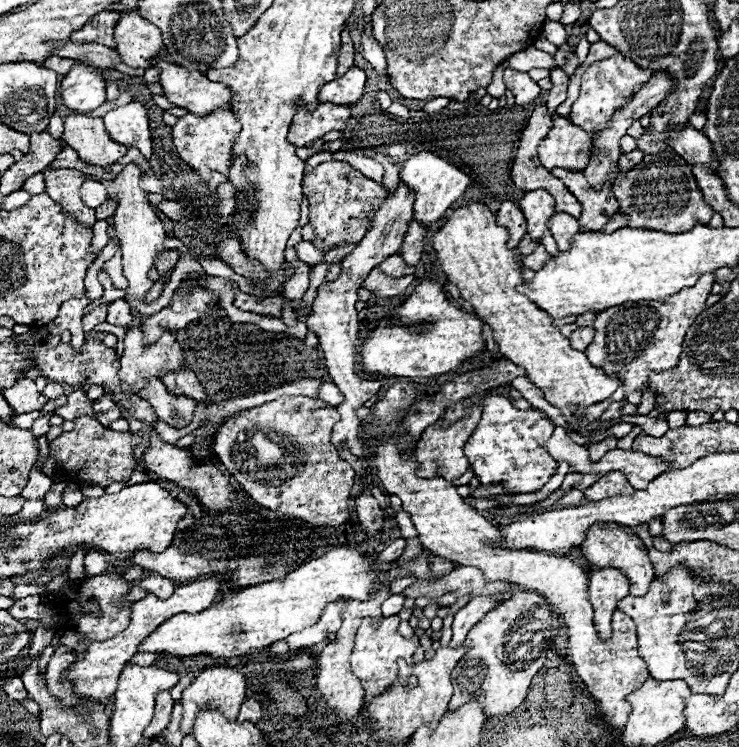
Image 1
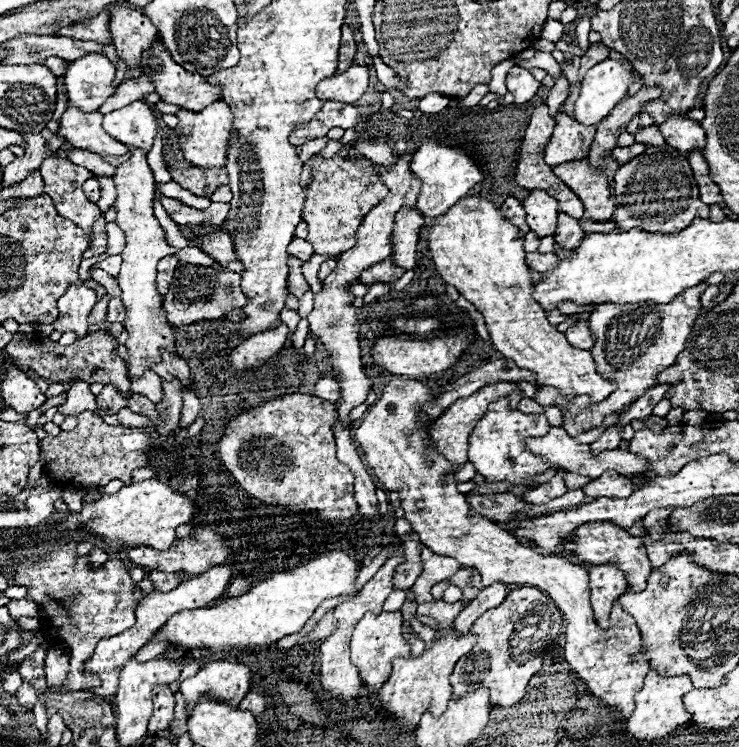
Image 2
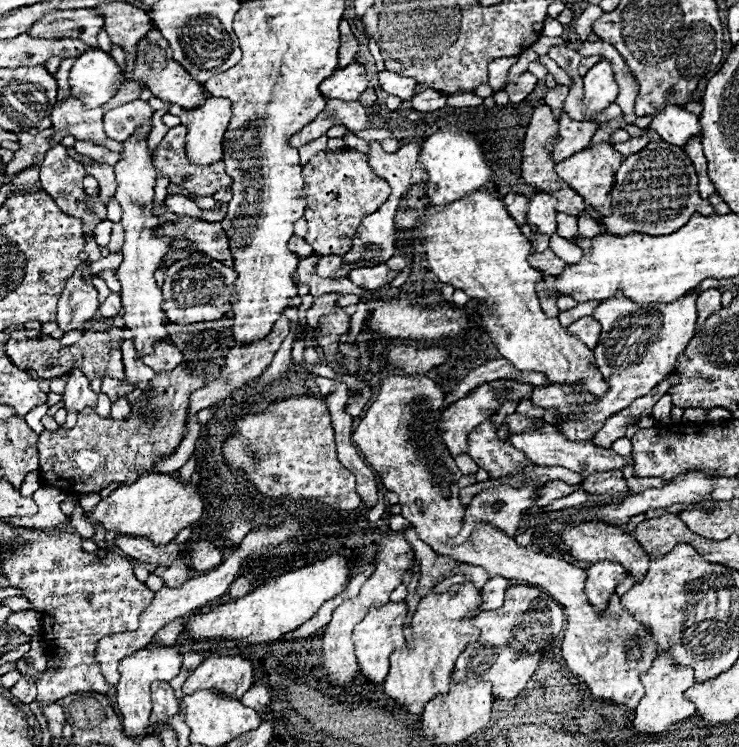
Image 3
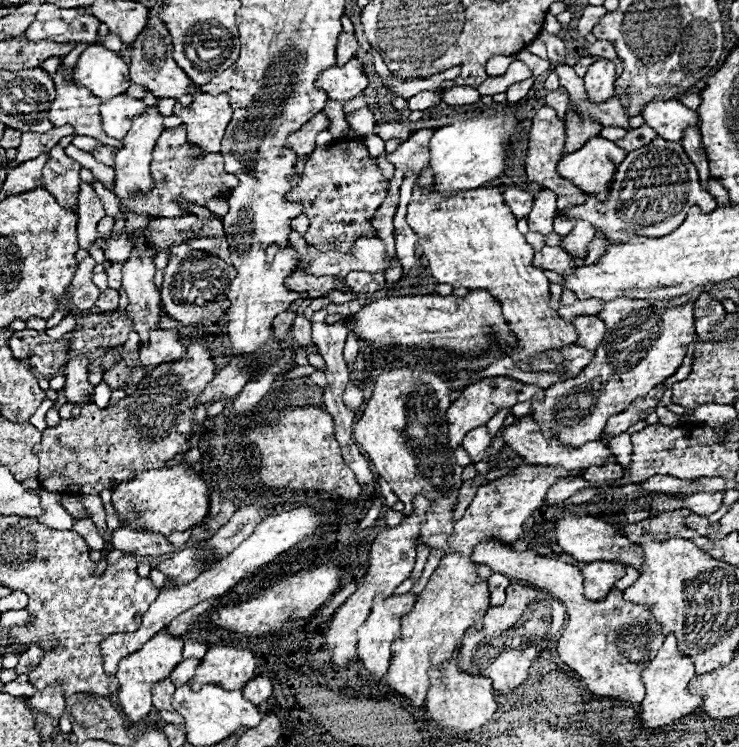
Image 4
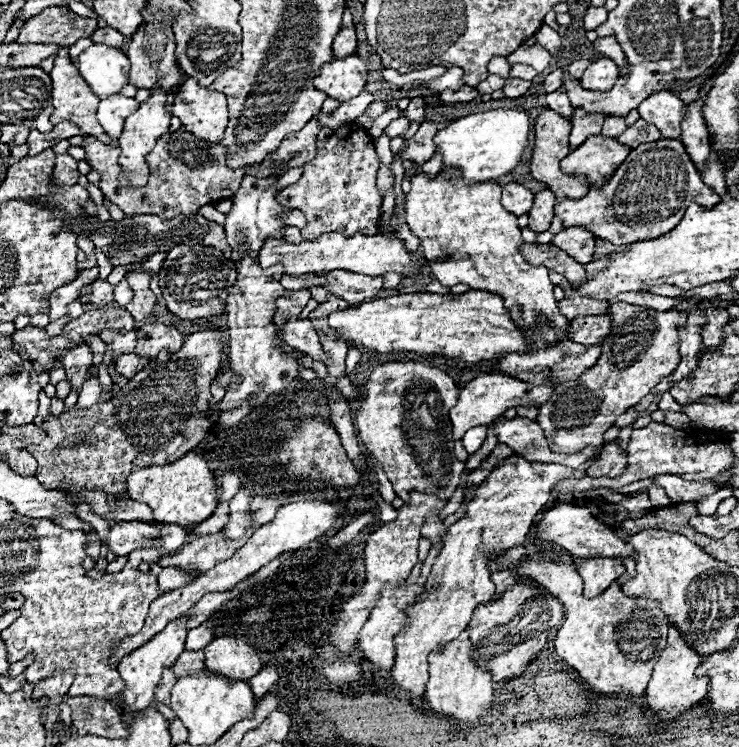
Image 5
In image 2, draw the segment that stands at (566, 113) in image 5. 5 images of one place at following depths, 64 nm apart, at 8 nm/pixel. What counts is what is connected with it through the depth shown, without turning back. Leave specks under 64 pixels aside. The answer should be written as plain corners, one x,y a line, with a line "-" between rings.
560,76
560,78
556,78
556,84
554,84
554,88
550,90
548,100
546,100
552,116
556,116
556,114
560,112
560,106
564,104
566,96
568,96
568,80
566,80
564,76

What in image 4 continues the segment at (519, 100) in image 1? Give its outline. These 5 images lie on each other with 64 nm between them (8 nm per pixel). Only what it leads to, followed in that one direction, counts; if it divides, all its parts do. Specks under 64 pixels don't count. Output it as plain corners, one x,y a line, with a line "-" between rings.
528,78
528,80
524,80
524,82
516,82
516,84
508,86
508,90
506,90
508,102
518,102
520,98
524,98
526,92
532,88
532,84
534,84
534,78

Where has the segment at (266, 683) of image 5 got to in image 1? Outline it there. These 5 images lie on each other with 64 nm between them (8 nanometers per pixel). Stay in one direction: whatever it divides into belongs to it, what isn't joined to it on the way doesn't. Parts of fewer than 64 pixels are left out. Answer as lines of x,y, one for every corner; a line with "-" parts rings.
246,698
244,704
242,704
242,708
240,708
238,720
258,722
258,720
260,720
260,714
262,714
262,704
260,704
256,698

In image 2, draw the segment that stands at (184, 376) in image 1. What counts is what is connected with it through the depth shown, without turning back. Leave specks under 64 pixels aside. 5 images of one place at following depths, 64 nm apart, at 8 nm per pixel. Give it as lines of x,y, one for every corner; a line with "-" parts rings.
162,350
162,360
160,360
158,364
154,364
152,370
154,370
158,376
162,376
164,380
180,378
180,382
182,382
184,386
194,384
194,378
192,378
192,374
190,374
188,364
186,364
178,354
172,354
172,352

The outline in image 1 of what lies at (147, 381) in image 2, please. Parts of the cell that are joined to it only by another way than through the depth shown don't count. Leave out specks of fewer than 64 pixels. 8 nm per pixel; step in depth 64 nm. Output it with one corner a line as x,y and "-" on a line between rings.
150,378
148,384
138,390
138,396
148,400
156,416
174,428
184,428
192,422
196,402
188,396
172,396
160,378

